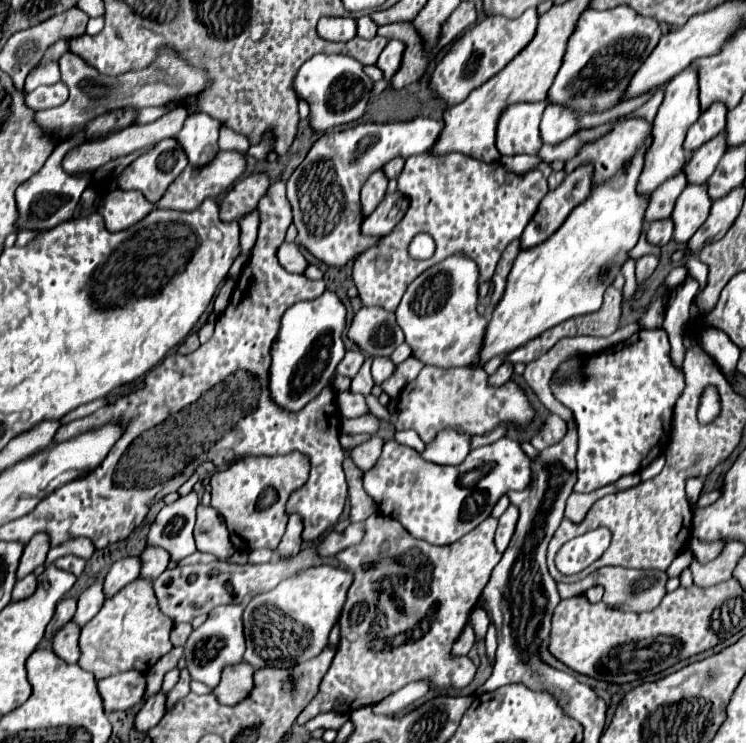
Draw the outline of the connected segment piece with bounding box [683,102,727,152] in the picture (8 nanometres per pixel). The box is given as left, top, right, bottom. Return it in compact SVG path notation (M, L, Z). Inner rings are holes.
M721 102L711 104L709 110L705 110L701 114L701 118L697 120L697 124L693 124L693 128L687 132L683 148L687 152L693 152L701 144L709 142L713 136L717 136L719 132L723 132L725 130L725 118L727 118L727 108Z

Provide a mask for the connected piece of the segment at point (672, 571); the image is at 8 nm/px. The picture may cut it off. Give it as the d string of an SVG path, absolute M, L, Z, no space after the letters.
M683 551L680 553L666 570L668 578L679 576L680 573L689 566L691 560L692 554L690 551Z

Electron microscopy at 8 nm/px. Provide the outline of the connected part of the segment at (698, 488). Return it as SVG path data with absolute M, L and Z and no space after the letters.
M700 477L689 478L686 482L686 495L692 508L701 494L704 482L705 478Z

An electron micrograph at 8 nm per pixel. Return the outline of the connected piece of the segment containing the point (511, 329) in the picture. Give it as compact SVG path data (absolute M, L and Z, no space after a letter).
M637 156L625 172L595 188L545 244L531 248L531 252L519 252L507 276L505 292L487 324L479 360L471 368L483 368L491 358L511 354L545 330L601 308L607 284L615 280L629 258L629 250L641 236L643 212L647 208L647 198L637 194L641 168L643 156Z

